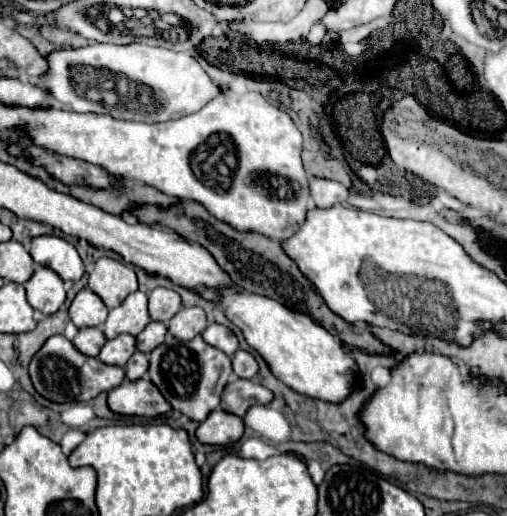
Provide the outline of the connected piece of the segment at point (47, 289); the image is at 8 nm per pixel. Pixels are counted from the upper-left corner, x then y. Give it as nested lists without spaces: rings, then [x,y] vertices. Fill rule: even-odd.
[[[37,268],[35,274],[25,282],[25,290],[27,290],[27,300],[29,304],[35,308],[35,310],[41,310],[45,316],[57,312],[63,302],[65,302],[65,286],[63,286],[63,280],[49,268]]]

